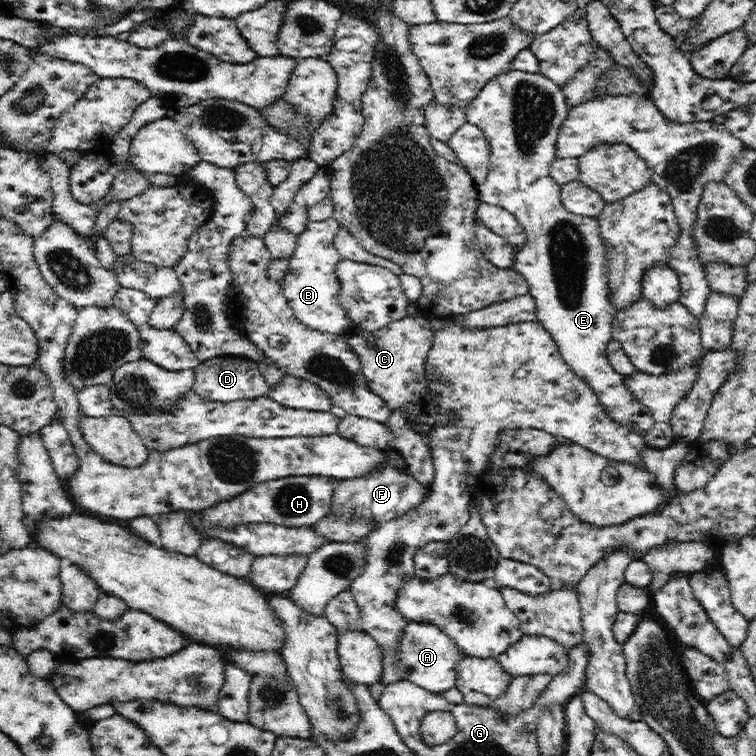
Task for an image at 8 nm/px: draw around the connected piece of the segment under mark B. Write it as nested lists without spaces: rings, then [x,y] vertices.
[[[332,217],[322,222],[309,222],[306,230],[297,237],[294,252],[290,257],[290,269],[281,284],[283,295],[294,316],[310,330],[321,330],[331,334],[348,334],[348,317],[340,305],[336,305],[338,281],[335,265],[341,260],[334,240],[339,223]]]

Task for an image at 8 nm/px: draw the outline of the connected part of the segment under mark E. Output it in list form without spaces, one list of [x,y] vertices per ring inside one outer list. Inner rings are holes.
[[[508,70],[504,73],[496,74],[492,80],[488,80],[482,88],[480,88],[480,92],[466,104],[464,107],[465,109],[465,116],[467,117],[467,121],[471,122],[473,125],[478,126],[480,130],[484,133],[484,138],[488,141],[488,148],[490,149],[489,154],[489,165],[490,170],[487,174],[486,182],[483,182],[481,185],[478,186],[479,189],[479,200],[489,205],[496,205],[508,210],[518,222],[524,226],[526,229],[526,233],[528,234],[528,242],[526,246],[517,249],[515,253],[515,262],[513,263],[513,270],[520,274],[524,281],[528,284],[529,293],[534,297],[535,300],[535,307],[536,307],[536,320],[541,323],[541,325],[548,330],[552,339],[556,343],[558,347],[558,351],[560,356],[566,361],[566,364],[572,369],[572,372],[575,372],[578,375],[578,378],[582,379],[592,392],[598,397],[598,401],[606,413],[608,413],[608,417],[612,419],[612,421],[616,422],[617,425],[620,425],[623,429],[630,433],[638,433],[642,436],[646,436],[654,427],[655,427],[655,418],[653,412],[646,406],[642,404],[642,401],[626,386],[625,383],[625,376],[616,372],[616,369],[612,368],[610,365],[610,361],[606,356],[606,346],[608,342],[612,339],[612,321],[615,317],[614,309],[612,309],[612,305],[610,305],[610,301],[608,301],[608,284],[607,279],[605,276],[605,269],[604,269],[604,260],[602,260],[602,256],[604,256],[604,246],[602,245],[602,238],[599,234],[599,225],[597,218],[586,218],[576,214],[571,214],[570,212],[566,211],[566,208],[563,206],[561,199],[560,199],[560,188],[559,184],[556,184],[552,177],[548,174],[548,166],[550,163],[555,159],[555,142],[556,136],[558,131],[560,130],[560,125],[562,121],[566,118],[570,106],[566,104],[566,97],[564,97],[564,93],[560,90],[560,86],[557,85],[555,82],[552,82],[547,76],[544,76],[541,72],[540,73],[531,73],[531,72],[522,72],[521,70]]]

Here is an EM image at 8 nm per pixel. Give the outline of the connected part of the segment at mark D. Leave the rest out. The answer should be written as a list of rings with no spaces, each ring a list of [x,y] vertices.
[[[224,355],[201,362],[195,368],[195,381],[193,390],[200,396],[218,401],[232,402],[241,400],[252,400],[267,395],[271,384],[256,367],[256,361],[249,357],[239,355]]]

